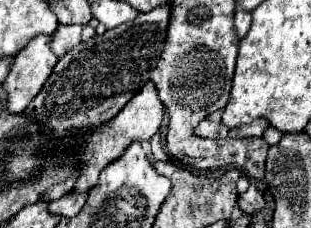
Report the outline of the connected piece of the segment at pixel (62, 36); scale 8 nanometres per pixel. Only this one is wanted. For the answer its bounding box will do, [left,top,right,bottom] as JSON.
[51,24,83,56]

